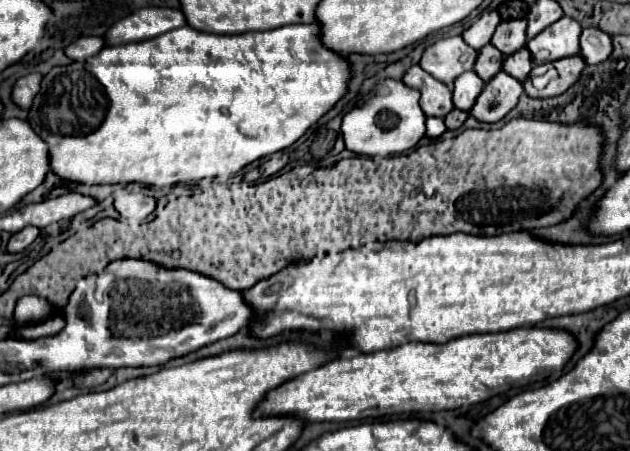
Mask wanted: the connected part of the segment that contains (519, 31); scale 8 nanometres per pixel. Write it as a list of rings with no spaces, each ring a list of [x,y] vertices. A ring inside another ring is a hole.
[[[509,20],[509,22],[501,22],[501,26],[497,26],[497,32],[493,34],[493,46],[497,46],[497,50],[501,50],[505,56],[515,54],[517,50],[523,50],[527,46],[527,22],[525,20]]]

